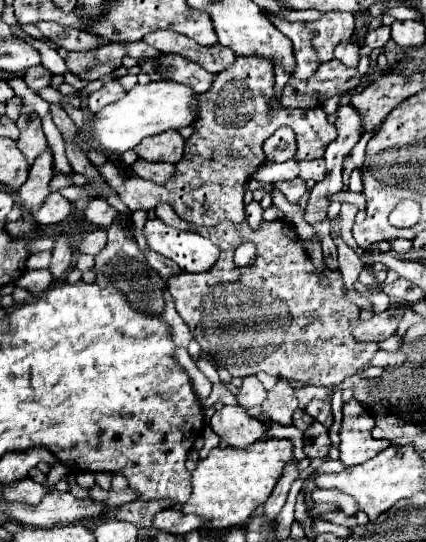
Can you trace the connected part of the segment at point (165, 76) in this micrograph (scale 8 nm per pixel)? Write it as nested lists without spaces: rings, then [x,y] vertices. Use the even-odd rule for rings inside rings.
[[[161,54],[157,58],[145,58],[139,60],[139,70],[147,74],[153,82],[157,80],[173,80],[187,84],[197,94],[205,92],[211,86],[213,74],[205,72],[199,64],[179,56],[179,54]]]

